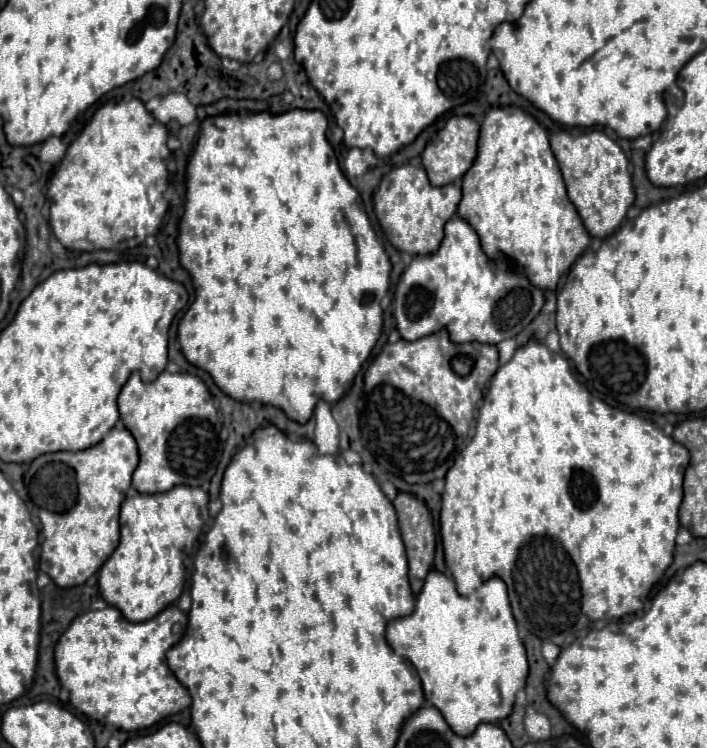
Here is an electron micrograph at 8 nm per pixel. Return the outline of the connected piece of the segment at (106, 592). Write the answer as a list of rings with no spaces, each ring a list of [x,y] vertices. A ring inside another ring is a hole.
[[[194,486],[126,498],[120,506],[120,542],[98,570],[100,596],[132,622],[150,620],[160,608],[174,604],[184,588],[184,558],[208,518],[206,506],[208,494]]]

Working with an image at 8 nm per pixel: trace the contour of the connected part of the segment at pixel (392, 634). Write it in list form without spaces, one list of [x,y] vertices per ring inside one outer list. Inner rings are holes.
[[[430,570],[414,612],[386,626],[386,640],[396,654],[410,660],[420,674],[424,698],[440,708],[454,732],[472,732],[480,720],[500,722],[512,712],[516,692],[526,686],[528,660],[518,636],[502,578],[492,576],[474,594],[460,596],[454,580]]]

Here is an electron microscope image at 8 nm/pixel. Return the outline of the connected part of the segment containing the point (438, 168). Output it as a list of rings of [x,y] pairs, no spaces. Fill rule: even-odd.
[[[452,116],[448,118],[446,126],[436,132],[436,136],[426,144],[422,152],[422,166],[428,174],[428,180],[432,186],[444,186],[454,182],[456,178],[462,178],[464,172],[472,166],[472,160],[476,158],[478,148],[478,132],[480,126],[476,120],[470,120],[472,116]]]

